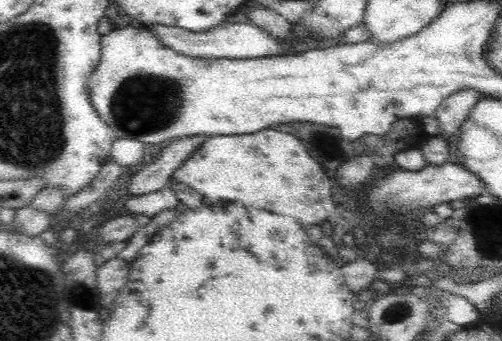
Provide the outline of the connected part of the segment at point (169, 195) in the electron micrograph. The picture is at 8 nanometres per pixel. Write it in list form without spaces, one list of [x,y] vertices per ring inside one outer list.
[[[168,186],[144,196],[131,196],[125,205],[133,214],[142,213],[149,218],[164,210],[182,209],[180,200],[176,198],[176,194]]]

